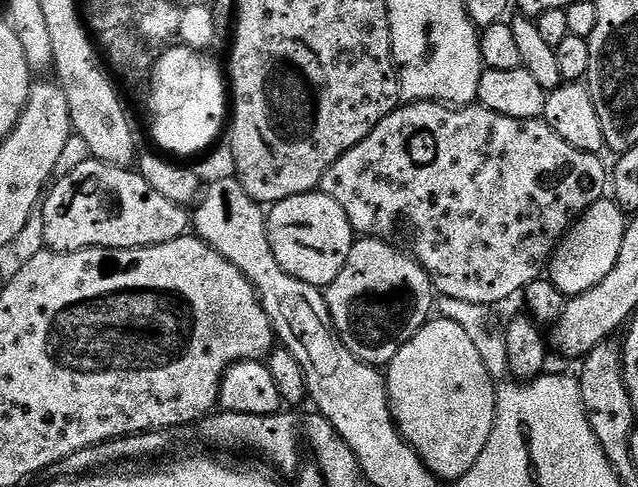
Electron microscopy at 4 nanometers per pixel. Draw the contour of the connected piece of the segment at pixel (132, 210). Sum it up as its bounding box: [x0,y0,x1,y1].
[39,157,190,250]

